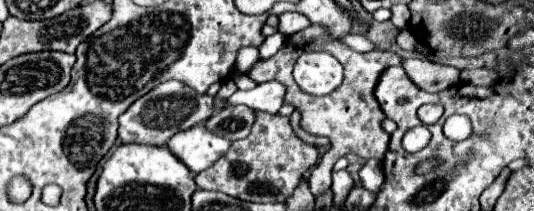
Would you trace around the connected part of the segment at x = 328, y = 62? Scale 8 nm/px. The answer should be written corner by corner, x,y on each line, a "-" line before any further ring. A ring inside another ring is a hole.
303,54
294,65
293,77
302,92
324,96
342,84
342,64
330,54

